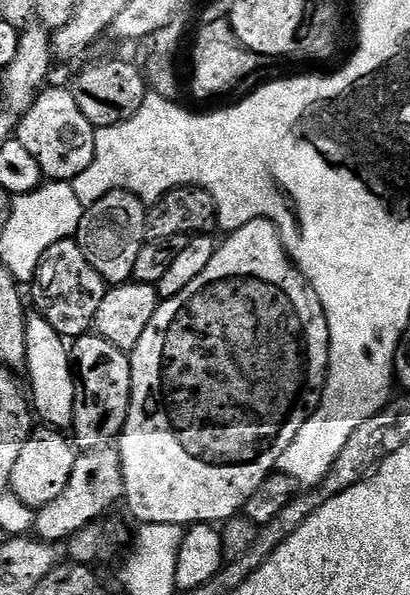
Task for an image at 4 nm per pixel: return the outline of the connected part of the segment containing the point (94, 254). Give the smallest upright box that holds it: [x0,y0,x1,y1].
[74,190,146,286]

